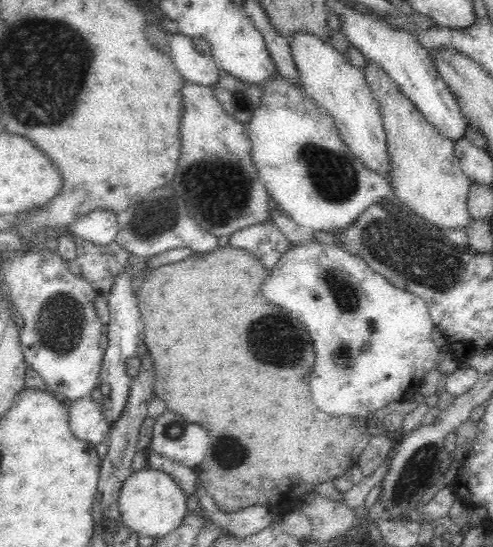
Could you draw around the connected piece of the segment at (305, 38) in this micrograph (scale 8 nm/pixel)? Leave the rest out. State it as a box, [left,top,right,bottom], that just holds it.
[287,30,390,176]

